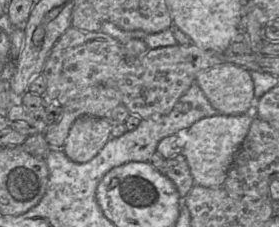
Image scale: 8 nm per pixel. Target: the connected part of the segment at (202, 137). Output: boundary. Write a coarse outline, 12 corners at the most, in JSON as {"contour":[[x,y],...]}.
{"contour":[[202,118],[183,133],[194,182],[221,187],[252,118]]}

